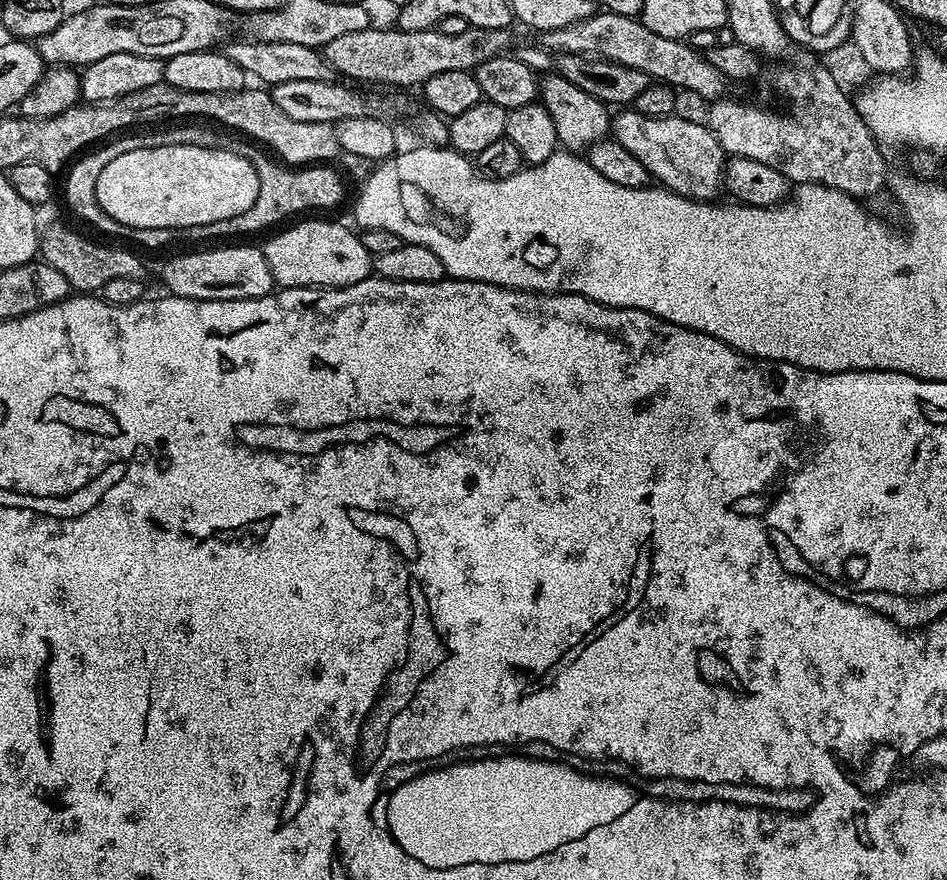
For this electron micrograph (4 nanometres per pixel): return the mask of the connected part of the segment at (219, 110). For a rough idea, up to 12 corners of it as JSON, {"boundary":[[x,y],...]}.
{"boundary":[[146,86],[144,108],[225,124],[288,166],[332,162],[335,123],[298,122],[267,91]]}

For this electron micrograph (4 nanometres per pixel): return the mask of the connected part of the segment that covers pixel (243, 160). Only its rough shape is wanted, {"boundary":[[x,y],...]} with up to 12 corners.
{"boundary":[[118,154],[96,179],[114,222],[184,228],[258,198],[247,155]]}

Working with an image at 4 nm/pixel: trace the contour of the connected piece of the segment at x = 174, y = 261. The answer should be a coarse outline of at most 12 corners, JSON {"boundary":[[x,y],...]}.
{"boundary":[[263,247],[184,252],[164,264],[173,296],[249,300],[273,291]]}

